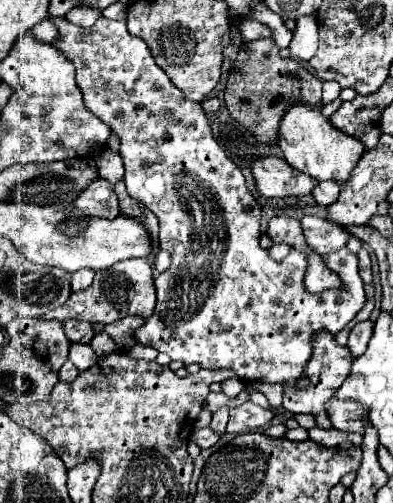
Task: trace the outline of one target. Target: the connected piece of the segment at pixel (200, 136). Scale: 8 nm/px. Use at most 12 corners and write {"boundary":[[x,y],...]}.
{"boundary":[[53,20],[171,268],[135,338],[295,384],[365,306],[261,248],[259,204],[125,22]]}

